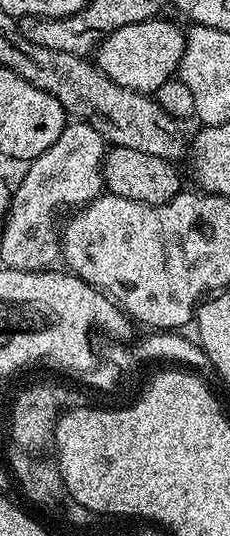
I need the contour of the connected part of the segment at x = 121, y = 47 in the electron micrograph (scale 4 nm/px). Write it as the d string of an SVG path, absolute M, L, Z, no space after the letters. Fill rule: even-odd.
M156 16L144 22L125 24L99 43L93 54L93 61L99 70L121 84L121 88L136 90L139 94L154 95L165 80L176 77L179 61L183 55L184 31L175 22L166 22L163 16Z

